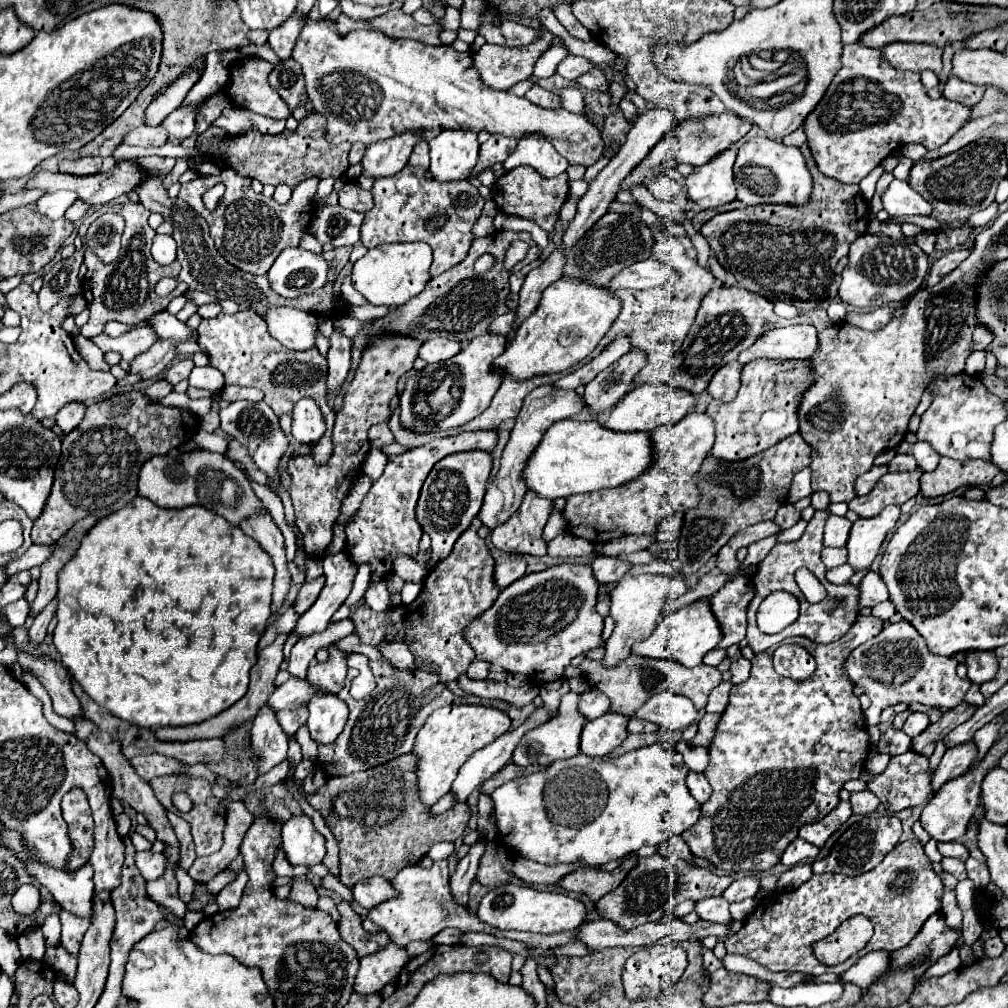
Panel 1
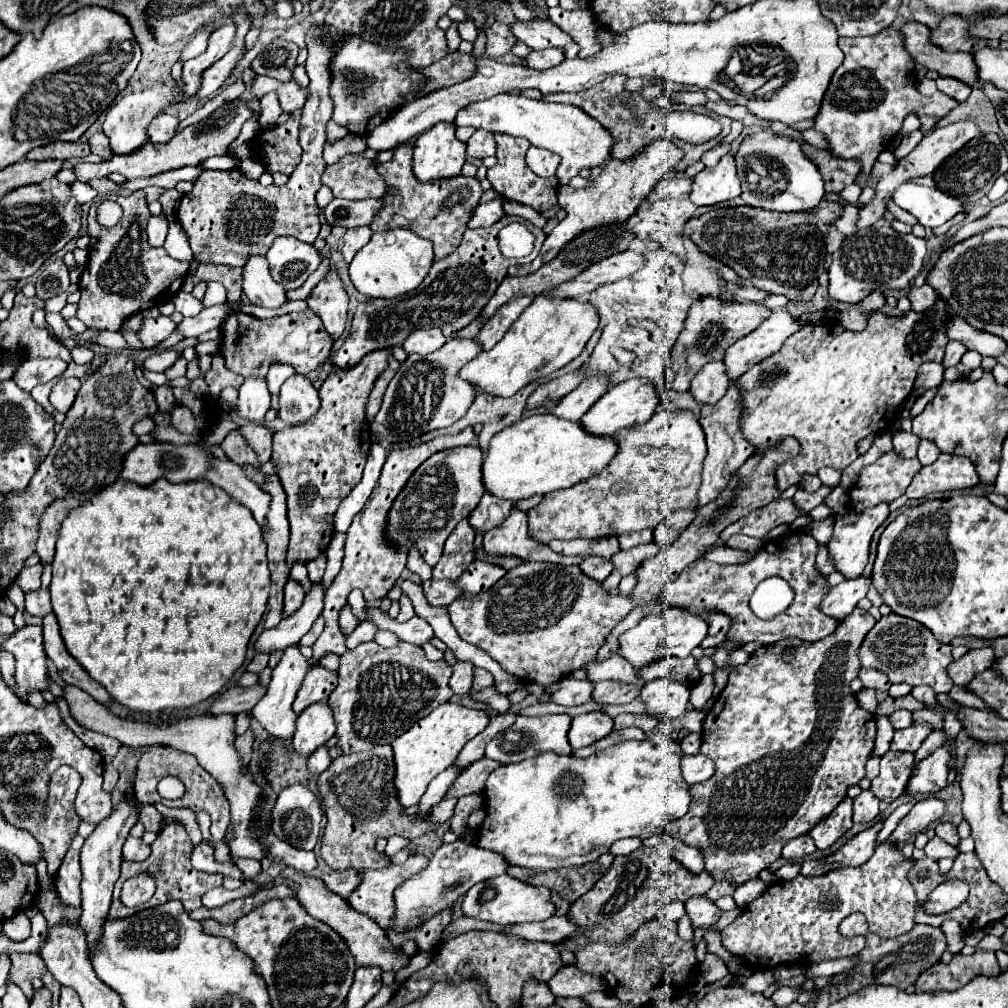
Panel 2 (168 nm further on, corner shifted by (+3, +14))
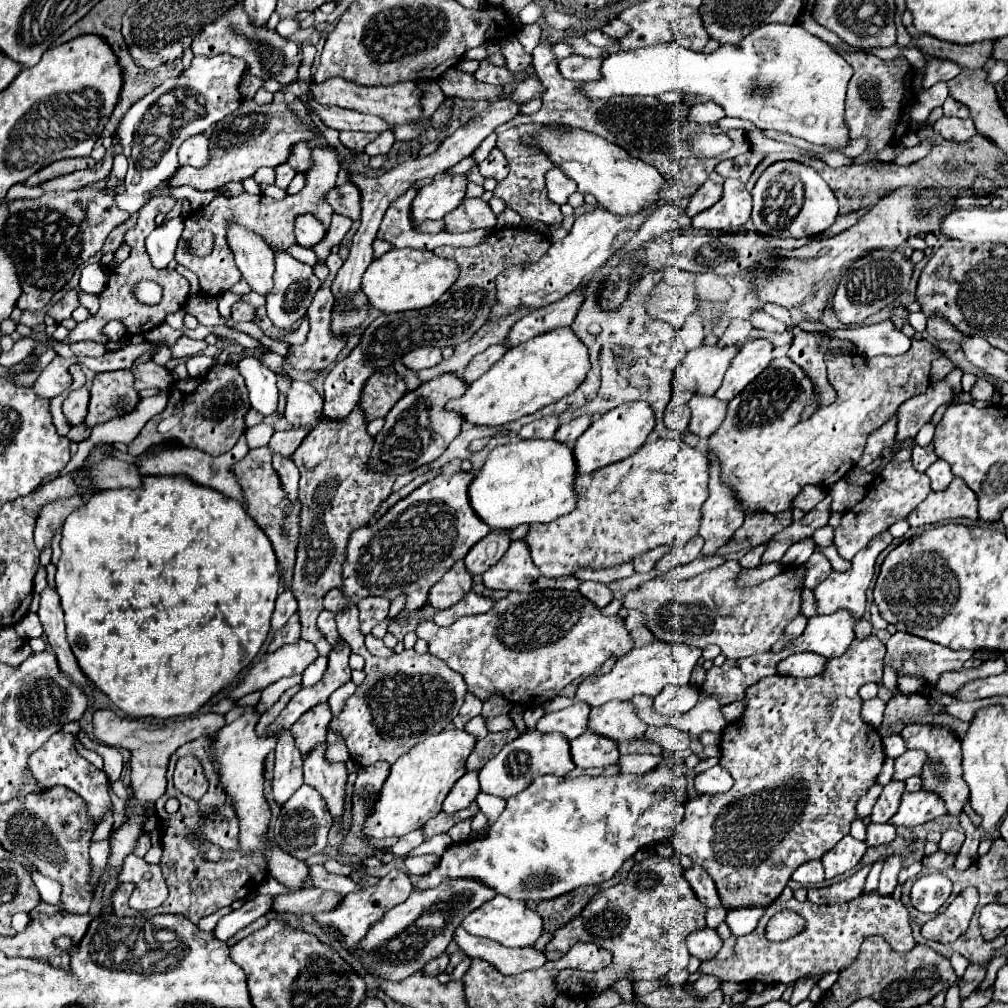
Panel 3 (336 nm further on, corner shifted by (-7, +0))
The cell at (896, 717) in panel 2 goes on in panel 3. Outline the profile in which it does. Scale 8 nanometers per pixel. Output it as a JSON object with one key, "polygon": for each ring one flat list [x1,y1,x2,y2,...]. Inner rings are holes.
{"polygon":[[891,734,883,740,883,752,887,758,897,758,907,750,907,746,903,744,903,736,901,734]]}

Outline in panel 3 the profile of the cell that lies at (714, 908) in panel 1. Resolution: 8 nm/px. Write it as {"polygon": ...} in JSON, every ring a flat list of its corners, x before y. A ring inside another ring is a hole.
{"polygon":[[705,926,699,932,691,932,691,936,687,936,687,948,699,960,711,960,721,946,723,946,723,940,715,928]]}

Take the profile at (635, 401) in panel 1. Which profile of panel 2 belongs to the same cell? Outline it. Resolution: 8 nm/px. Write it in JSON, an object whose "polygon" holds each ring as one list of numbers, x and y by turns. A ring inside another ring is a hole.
{"polygon":[[631,378,621,384,615,384,609,392,605,392,591,406,591,410,579,420,579,424,583,426,585,432,593,436,613,436,623,428,645,424,655,414,657,406,659,406,659,394,653,390,651,382,647,378]]}

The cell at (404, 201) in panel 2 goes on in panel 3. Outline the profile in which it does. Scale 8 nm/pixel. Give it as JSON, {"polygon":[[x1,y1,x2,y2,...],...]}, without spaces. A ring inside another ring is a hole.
{"polygon":[[465,198,445,218,445,232,467,232,475,228,493,228,495,214,481,198]]}

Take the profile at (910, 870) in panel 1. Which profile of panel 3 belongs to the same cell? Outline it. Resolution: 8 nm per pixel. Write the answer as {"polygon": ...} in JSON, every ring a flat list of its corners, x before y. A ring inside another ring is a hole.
{"polygon":[[877,890,857,896,855,900,849,900,847,904,811,904,809,900,799,902,795,898,787,900,783,908,771,904,767,906,765,916,759,920,759,926,755,932,747,936,739,936,735,944,735,956,725,962,705,962,701,966,703,974,715,974,723,982,763,982,763,984,791,984,797,978,817,974,823,976,827,972,841,972,843,968,849,968,853,960,859,954,859,946,867,936,881,936,889,942,889,946,895,952,907,952,915,946,913,930,911,930,911,910,893,896,883,896],[779,910,791,910,799,914,805,920,805,930,801,930,797,936,783,940,783,942,771,942,765,936,765,926,769,918]]}

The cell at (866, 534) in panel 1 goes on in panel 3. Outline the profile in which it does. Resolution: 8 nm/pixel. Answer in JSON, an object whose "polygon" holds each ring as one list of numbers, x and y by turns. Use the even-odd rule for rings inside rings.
{"polygon":[[883,532,879,536,875,536,875,540,871,540,871,544,867,544,867,548,859,550,853,560,851,560,851,568,845,572,831,572,827,580,823,580,817,588,815,588,815,598,817,598,817,606,819,606,819,614,831,614,837,608,847,608,851,610,857,618,863,616,865,612,865,602,867,602,867,588,871,584,873,578,873,566,877,556,891,544,893,536,889,532]]}

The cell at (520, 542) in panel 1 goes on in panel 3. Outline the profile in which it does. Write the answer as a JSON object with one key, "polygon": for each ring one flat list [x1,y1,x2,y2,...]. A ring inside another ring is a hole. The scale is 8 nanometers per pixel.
{"polygon":[[523,540,511,542,509,550,503,554,499,564,495,564,495,568,489,568,483,574,483,582,487,588,517,590,517,592,531,592,545,588,575,590,581,584,581,580,573,576,559,576,547,580,539,572,539,568,535,568,531,552,527,552,527,544,523,544]]}

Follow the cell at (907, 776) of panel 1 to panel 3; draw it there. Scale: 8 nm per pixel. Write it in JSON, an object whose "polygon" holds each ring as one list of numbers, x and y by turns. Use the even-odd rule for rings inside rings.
{"polygon":[[891,780,891,782,883,788,883,792,881,792,881,796,877,798,877,802,875,802,875,806,873,806,873,812,871,812,871,820,873,820,873,822,887,822,887,820,891,820,891,816,899,810,899,800,901,800,901,796,905,794,903,784,905,784,905,782,901,782,901,780]]}

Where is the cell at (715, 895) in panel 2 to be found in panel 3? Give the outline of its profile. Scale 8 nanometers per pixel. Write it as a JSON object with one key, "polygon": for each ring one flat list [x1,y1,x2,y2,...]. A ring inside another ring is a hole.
{"polygon":[[715,906,715,908,709,908,707,910,707,926,711,928,717,928,717,924,721,924,727,916,727,908,723,906]]}

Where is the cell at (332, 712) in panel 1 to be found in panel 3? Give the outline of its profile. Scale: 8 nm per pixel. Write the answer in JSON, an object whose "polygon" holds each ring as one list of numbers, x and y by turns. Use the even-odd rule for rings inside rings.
{"polygon":[[327,742,319,744,305,756,303,774,305,782,311,784,317,792,321,792,323,800,327,800,329,812,333,818,343,814,343,798,345,798,345,780,347,770,343,762,329,762,325,758]]}

